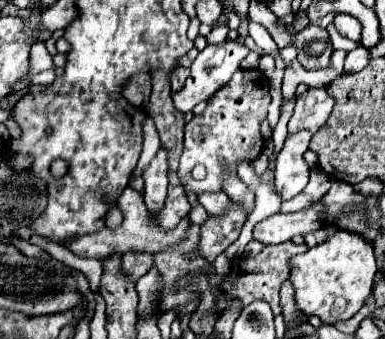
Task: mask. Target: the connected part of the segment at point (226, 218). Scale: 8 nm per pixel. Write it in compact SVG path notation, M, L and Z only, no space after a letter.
M234 205L228 213L224 213L218 219L208 219L206 225L202 225L200 233L200 249L198 253L206 257L210 263L222 253L230 243L234 243L240 235L240 229L246 221L246 213Z

